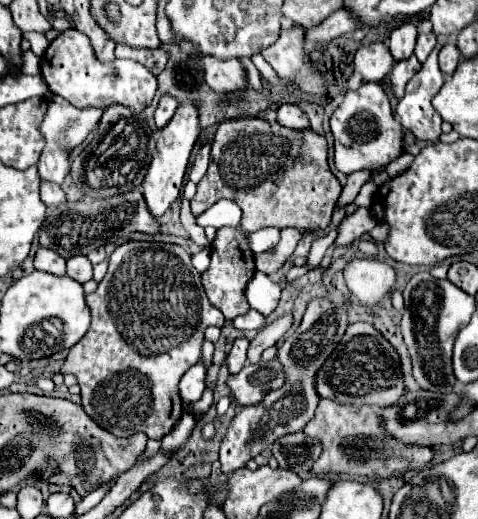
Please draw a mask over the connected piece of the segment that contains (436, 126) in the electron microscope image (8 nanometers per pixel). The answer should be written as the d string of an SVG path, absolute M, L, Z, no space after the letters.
M447 38L447 40L441 40L441 42L437 42L437 46L433 48L433 52L429 54L429 58L423 62L423 68L413 76L413 80L407 84L407 90L405 90L405 96L399 100L399 104L397 104L397 108L395 108L395 118L397 118L397 122L405 128L405 130L409 130L409 132L413 132L419 140L425 140L425 142L437 142L439 140L439 136L441 136L441 116L435 112L435 108L431 106L431 100L433 100L433 96L441 90L441 86L443 86L443 74L441 74L441 70L439 70L439 62L437 62L437 54L439 54L439 50L443 48L443 44L445 42L449 42L451 38Z

